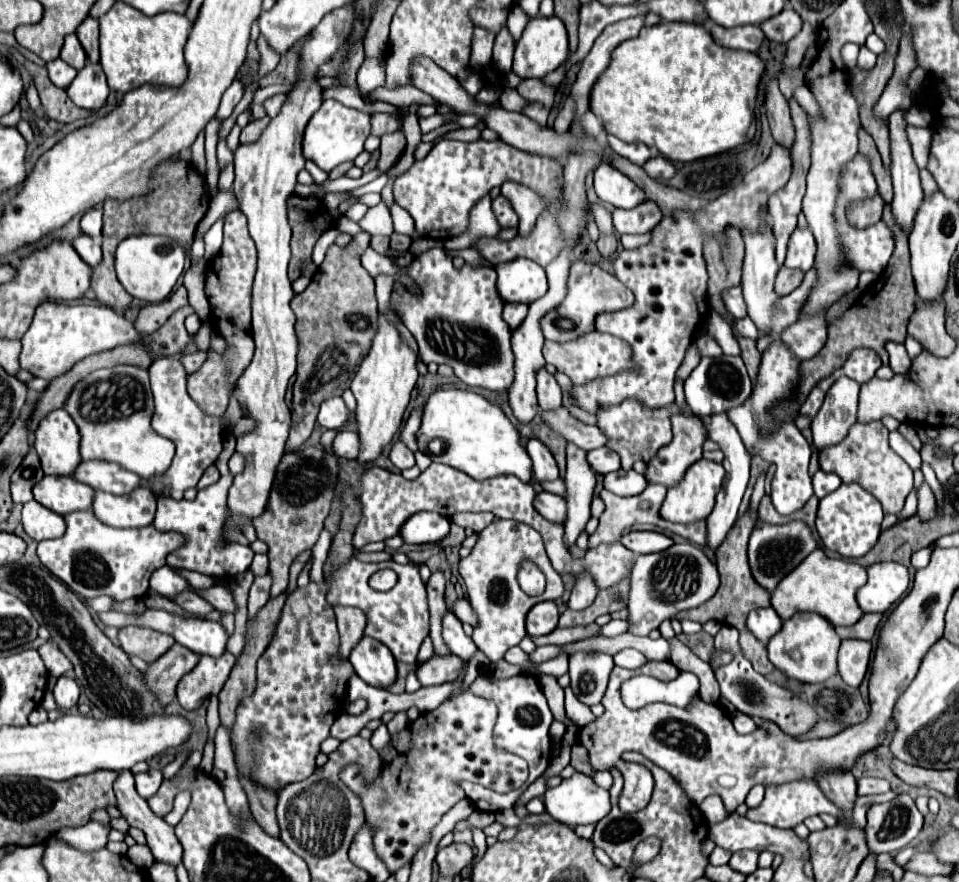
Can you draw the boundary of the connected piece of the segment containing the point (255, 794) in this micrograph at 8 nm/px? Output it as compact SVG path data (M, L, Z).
M239 774L239 782L249 798L249 808L251 814L255 816L255 820L259 822L259 826L271 834L271 836L279 836L279 826L277 826L277 818L275 818L275 804L277 804L277 796L273 790L251 782L249 778Z

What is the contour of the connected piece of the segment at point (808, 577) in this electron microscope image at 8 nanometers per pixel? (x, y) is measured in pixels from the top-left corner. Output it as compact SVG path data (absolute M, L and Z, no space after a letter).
M821 548L809 554L803 564L799 564L771 594L771 606L779 612L783 620L791 618L795 612L817 612L827 618L833 626L853 626L861 616L855 592L867 582L867 572L863 566L847 560L833 560L825 556Z

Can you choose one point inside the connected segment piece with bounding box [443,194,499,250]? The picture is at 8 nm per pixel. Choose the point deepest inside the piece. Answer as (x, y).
(482, 224)

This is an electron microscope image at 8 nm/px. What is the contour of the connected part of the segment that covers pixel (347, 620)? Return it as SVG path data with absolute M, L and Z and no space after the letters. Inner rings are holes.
M335 608L335 616L337 616L337 626L339 626L339 634L341 634L341 646L339 652L343 658L349 658L351 650L359 644L359 640L363 638L363 628L365 628L365 614L361 612L361 608Z

